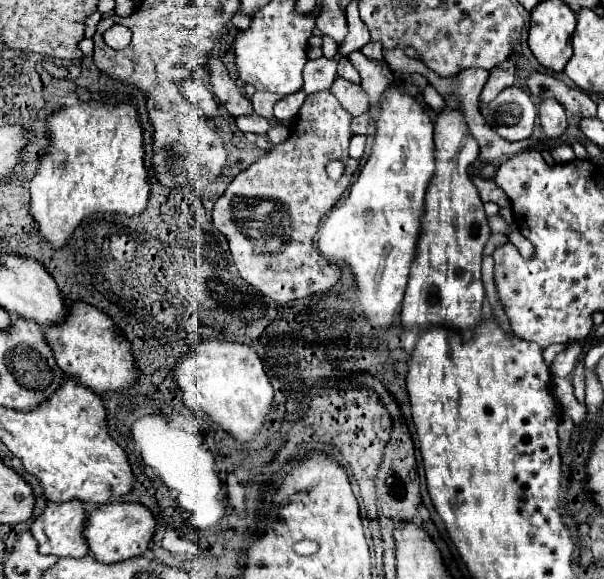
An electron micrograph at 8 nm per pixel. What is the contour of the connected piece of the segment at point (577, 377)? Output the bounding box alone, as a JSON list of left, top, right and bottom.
[572,360,585,404]

